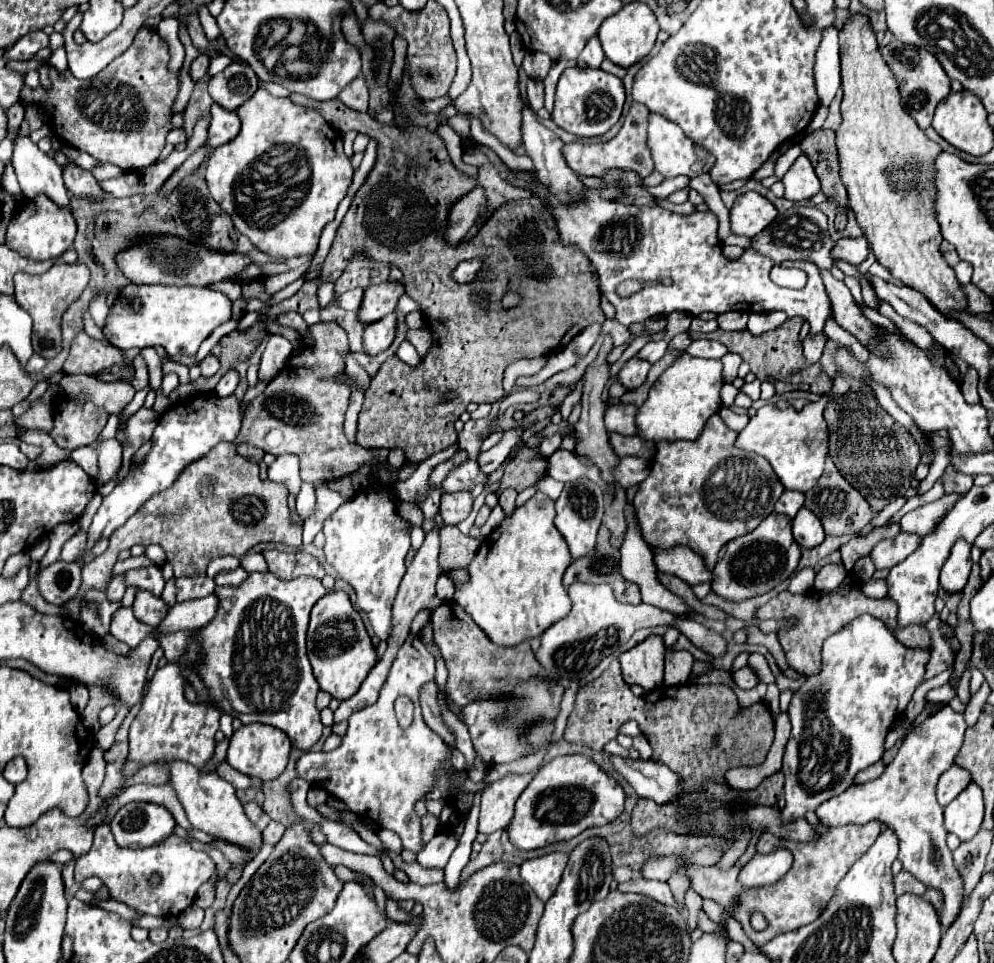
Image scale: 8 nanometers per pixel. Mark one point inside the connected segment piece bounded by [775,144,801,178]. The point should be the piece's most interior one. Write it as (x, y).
(783, 162)

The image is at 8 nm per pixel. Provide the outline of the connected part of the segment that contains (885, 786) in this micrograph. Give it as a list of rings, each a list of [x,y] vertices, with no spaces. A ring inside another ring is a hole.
[[[945,706],[943,716],[941,712],[931,714],[903,740],[895,760],[879,778],[865,784],[853,784],[849,790],[845,790],[845,794],[833,796],[817,808],[817,816],[825,826],[865,824],[871,820],[885,822],[899,838],[899,860],[903,868],[925,886],[933,886],[943,892],[943,926],[949,926],[963,906],[963,882],[953,866],[951,850],[945,844],[947,830],[943,828],[943,806],[937,802],[935,786],[939,776],[953,764],[965,730],[967,724],[963,716]]]

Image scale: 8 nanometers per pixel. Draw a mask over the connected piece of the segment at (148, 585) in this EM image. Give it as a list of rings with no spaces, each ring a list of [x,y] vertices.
[[[149,566],[149,568],[137,568],[137,570],[127,570],[123,576],[125,588],[135,588],[135,590],[149,590],[155,596],[161,596],[165,588],[165,580],[161,574],[159,566]]]

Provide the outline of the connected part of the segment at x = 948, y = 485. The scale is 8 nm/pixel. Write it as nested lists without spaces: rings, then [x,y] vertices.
[[[953,466],[945,468],[945,472],[943,472],[943,476],[941,476],[941,482],[943,482],[945,494],[951,494],[951,492],[965,494],[965,492],[969,492],[971,486],[973,486],[973,478],[971,478],[971,476],[961,476],[961,472],[957,472]]]

